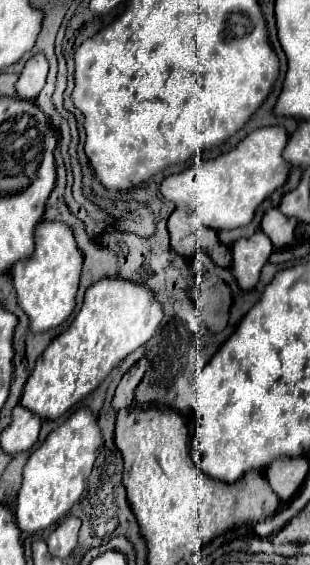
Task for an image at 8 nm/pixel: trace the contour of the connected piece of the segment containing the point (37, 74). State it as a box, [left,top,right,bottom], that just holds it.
[16,54,48,100]

